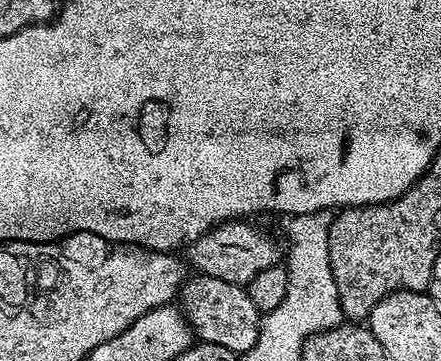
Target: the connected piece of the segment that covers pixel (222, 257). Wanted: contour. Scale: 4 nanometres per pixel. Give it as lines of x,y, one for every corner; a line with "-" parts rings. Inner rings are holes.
236,219
228,220
225,224
217,224
215,228
209,228
204,235
193,240
185,249
184,256
189,267
195,273
204,276
249,286
252,278
256,278
256,274
273,268
279,263
278,248
274,245
273,238
265,236
250,224
253,223

